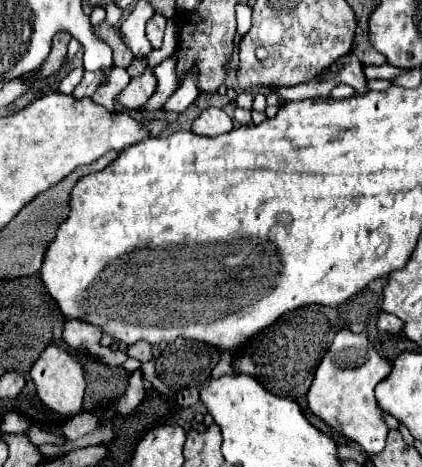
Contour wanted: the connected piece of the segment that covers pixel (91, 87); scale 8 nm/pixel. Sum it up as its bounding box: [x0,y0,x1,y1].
[73,70,105,98]

